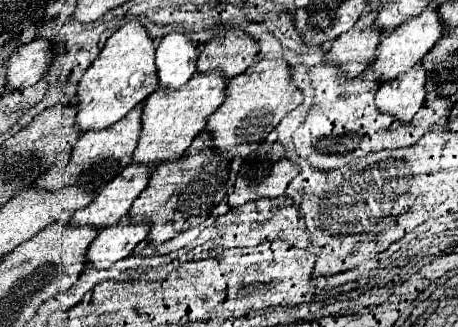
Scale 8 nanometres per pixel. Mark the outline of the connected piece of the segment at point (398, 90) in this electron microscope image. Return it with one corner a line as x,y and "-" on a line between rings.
416,64
412,70
400,74
394,80
388,80
376,92
376,106
386,114
410,122
412,116
420,110
426,98
426,70
422,64

